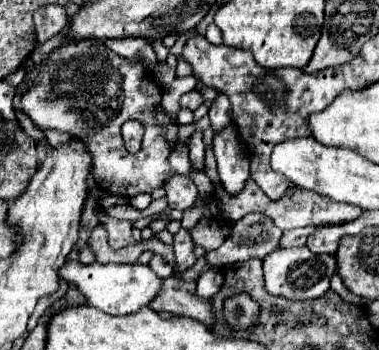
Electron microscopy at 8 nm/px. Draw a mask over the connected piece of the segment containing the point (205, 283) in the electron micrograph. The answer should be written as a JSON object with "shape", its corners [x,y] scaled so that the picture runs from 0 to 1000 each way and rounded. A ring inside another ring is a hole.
{"shape":[[[575,769],[544,774],[544,780],[528,786],[528,797],[517,803],[517,843],[522,843],[528,854],[554,854],[554,849],[580,826],[586,803],[591,803],[591,791],[586,791],[586,780],[580,780]]]}

